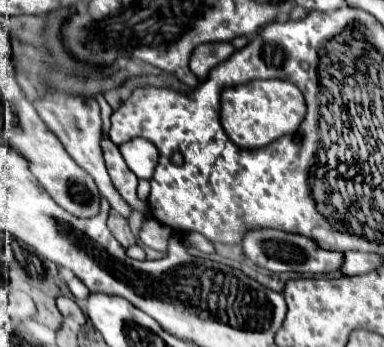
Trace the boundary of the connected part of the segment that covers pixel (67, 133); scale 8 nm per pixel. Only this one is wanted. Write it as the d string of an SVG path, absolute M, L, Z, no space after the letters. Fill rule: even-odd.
M47 93L43 99L39 99L35 103L37 113L41 115L41 119L45 121L45 125L59 137L59 141L63 143L63 147L67 149L67 153L75 159L75 163L79 163L97 183L101 195L111 203L111 207L115 211L119 211L123 217L127 217L131 213L129 205L121 199L121 195L115 191L107 169L105 169L105 161L101 157L101 117L99 117L99 105L95 99L73 99L67 95L59 95L59 93Z

